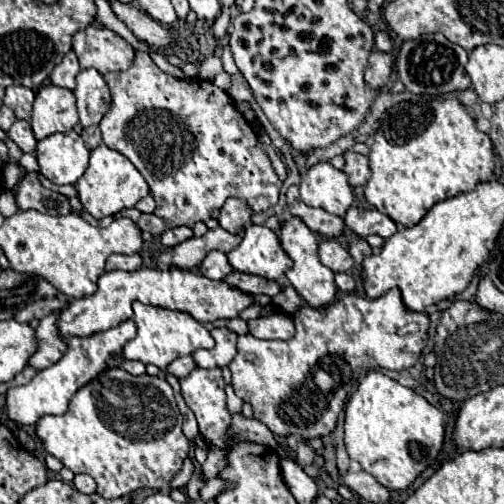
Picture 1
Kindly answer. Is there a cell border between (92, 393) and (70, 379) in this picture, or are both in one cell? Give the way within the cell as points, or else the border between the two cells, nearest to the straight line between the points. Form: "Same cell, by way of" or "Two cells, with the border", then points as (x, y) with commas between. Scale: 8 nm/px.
Two cells, with the border (52, 415), (63, 415), (67, 410), (71, 409), (69, 402), (71, 402), (72, 397), (84, 385), (98, 377), (100, 373), (108, 369), (122, 368)

